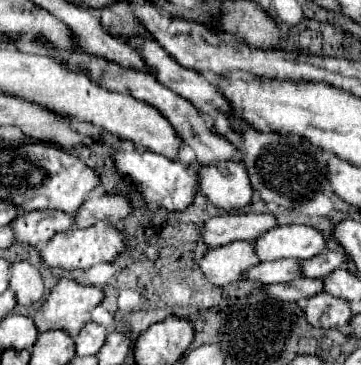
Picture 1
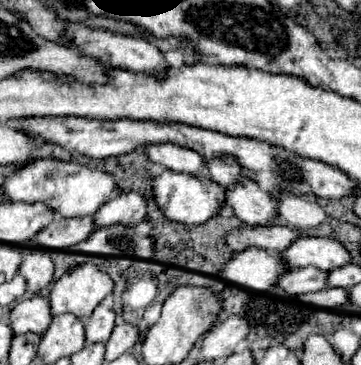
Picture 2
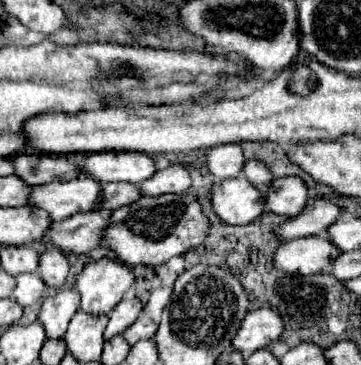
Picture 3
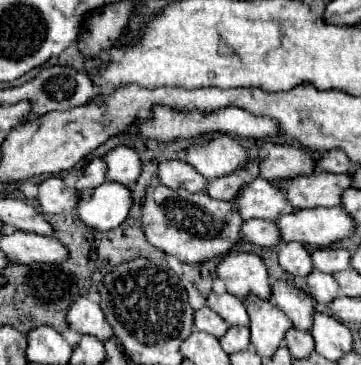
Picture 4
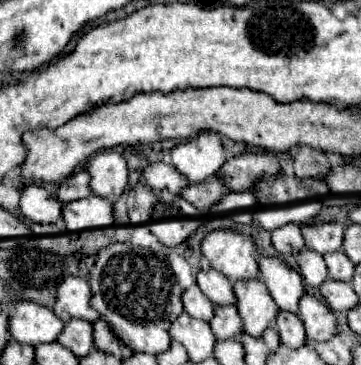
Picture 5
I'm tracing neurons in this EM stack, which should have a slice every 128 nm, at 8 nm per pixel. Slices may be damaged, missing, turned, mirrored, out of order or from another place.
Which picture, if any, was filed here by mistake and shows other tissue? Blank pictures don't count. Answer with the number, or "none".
none

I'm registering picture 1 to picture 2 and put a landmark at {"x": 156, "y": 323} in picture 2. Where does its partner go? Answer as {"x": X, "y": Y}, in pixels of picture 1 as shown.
{"x": 159, "y": 327}

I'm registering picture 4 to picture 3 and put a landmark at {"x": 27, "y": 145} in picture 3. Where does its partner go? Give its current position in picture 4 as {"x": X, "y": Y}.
{"x": 332, "y": 142}

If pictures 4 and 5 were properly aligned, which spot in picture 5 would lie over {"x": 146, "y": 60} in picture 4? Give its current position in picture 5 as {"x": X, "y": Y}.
{"x": 146, "y": 65}

